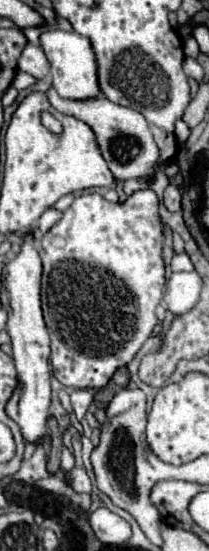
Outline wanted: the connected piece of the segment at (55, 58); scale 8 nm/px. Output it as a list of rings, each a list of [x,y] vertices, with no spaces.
[[[48,28],[40,36],[40,46],[50,62],[52,70],[52,86],[62,98],[68,100],[88,100],[100,96],[100,84],[98,84],[98,66],[96,56],[92,50],[92,44],[88,38],[76,34],[76,32],[64,32],[58,28]]]

